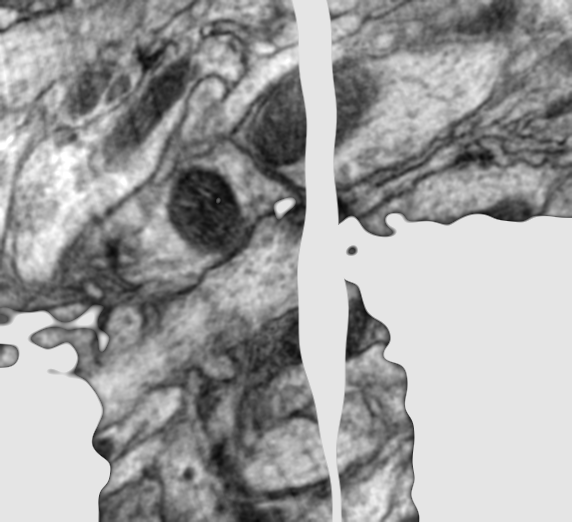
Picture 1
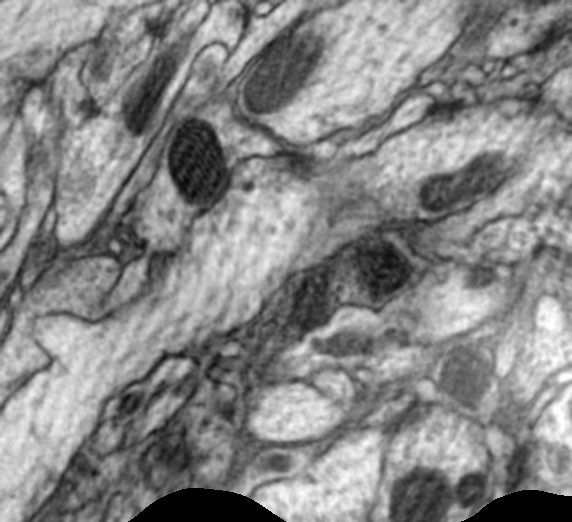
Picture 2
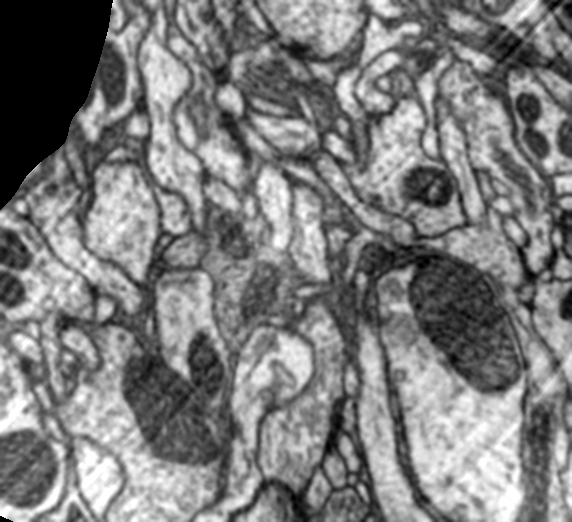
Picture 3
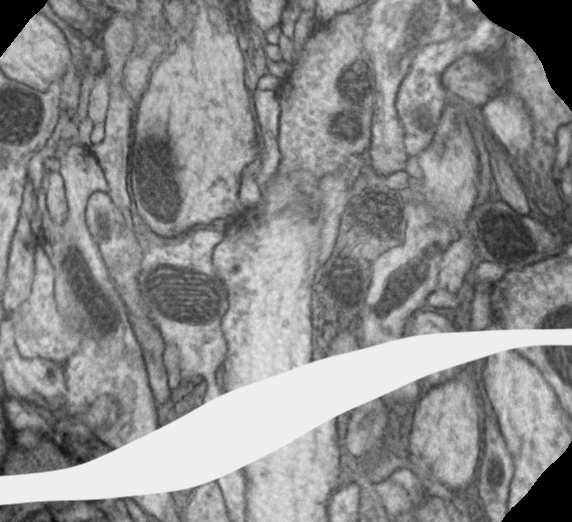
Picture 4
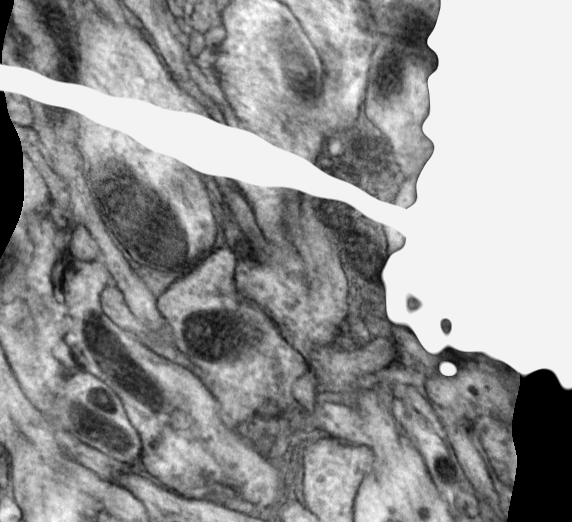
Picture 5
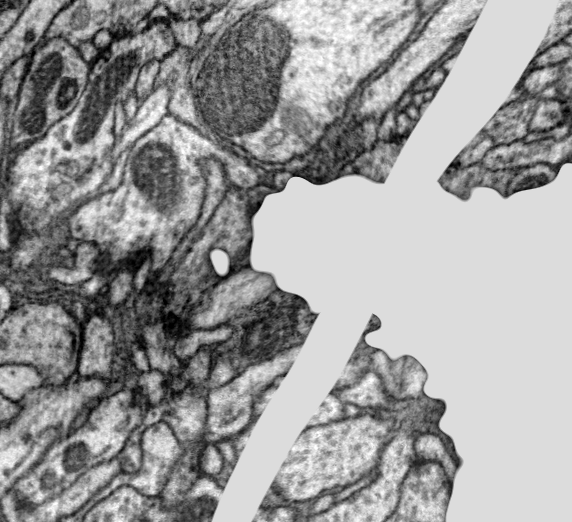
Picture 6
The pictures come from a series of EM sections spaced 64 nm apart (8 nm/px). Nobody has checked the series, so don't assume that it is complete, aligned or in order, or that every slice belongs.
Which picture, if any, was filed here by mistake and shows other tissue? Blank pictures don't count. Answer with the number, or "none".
none

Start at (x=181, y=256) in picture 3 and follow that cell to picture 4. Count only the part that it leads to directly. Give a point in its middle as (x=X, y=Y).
(x=460, y=257)

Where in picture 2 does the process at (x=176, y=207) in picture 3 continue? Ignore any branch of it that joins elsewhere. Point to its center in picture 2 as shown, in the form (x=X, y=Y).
(x=332, y=381)

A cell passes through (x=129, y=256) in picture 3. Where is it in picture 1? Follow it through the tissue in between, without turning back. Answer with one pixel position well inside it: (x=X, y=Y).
(x=302, y=452)

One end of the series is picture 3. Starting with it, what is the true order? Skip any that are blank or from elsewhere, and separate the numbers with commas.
3, 6, 5, 1, 2, 4

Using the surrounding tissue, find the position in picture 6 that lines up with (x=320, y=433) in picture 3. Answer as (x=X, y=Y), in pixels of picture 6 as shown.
(x=449, y=181)

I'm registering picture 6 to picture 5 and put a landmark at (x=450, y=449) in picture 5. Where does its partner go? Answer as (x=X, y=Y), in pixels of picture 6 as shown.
(x=101, y=456)

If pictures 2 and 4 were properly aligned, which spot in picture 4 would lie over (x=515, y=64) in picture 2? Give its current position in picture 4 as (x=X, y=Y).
(x=285, y=22)

